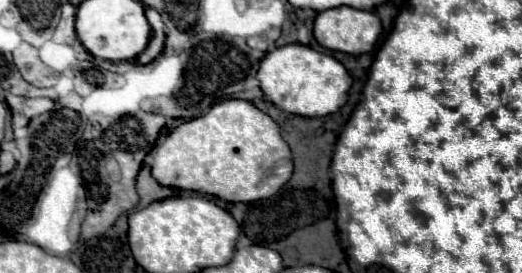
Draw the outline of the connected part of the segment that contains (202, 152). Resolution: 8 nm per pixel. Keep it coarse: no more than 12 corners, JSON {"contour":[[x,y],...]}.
{"contour":[[242,99],[178,125],[160,185],[230,203],[292,177],[278,125]]}

